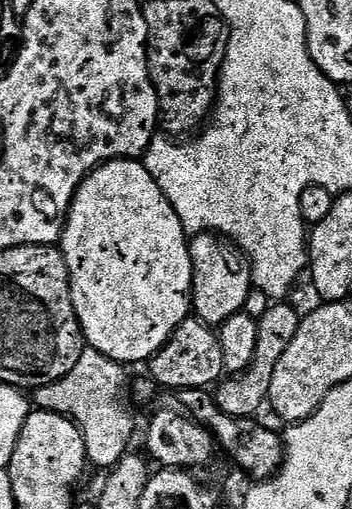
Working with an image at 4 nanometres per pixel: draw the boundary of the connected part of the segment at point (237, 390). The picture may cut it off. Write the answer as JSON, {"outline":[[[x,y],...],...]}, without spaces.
{"outline":[[[285,301],[274,302],[267,309],[267,313],[263,313],[263,317],[257,320],[259,345],[255,347],[255,361],[245,374],[226,378],[216,388],[217,410],[234,421],[249,419],[252,415],[260,413],[261,406],[264,408],[268,404],[271,381],[275,381],[275,365],[279,365],[283,353],[287,353],[291,341],[295,341],[303,318],[302,312],[297,312],[295,308],[288,307],[287,304],[289,303]]]}

